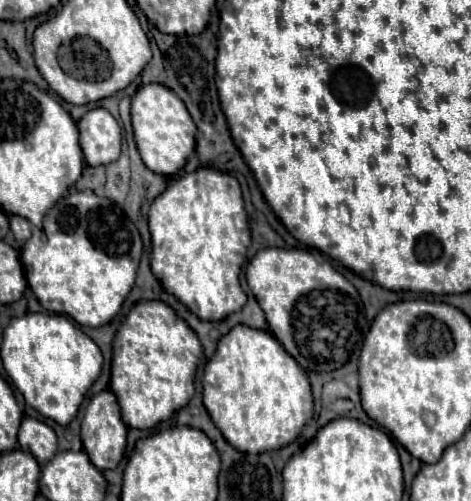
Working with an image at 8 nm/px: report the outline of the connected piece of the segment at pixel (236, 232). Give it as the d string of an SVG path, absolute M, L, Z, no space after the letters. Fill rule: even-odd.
M198 168L192 174L176 178L150 206L150 232L152 232L152 272L160 280L162 288L176 296L192 314L200 320L218 322L228 314L238 312L246 304L246 294L240 288L240 268L246 260L246 248L250 246L250 226L244 210L240 184L234 176Z

